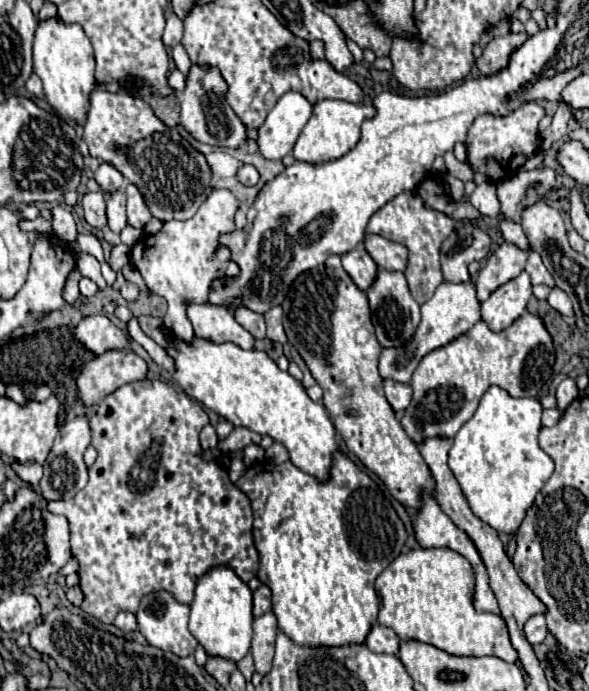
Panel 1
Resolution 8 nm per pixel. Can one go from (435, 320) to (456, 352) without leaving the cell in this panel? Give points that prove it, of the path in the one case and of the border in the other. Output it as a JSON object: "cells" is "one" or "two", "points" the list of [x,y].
{"cells":"two","points":[[409,385],[418,364],[422,361],[422,358],[426,357],[426,354],[450,345],[450,342],[462,337],[474,324],[481,321]]}

